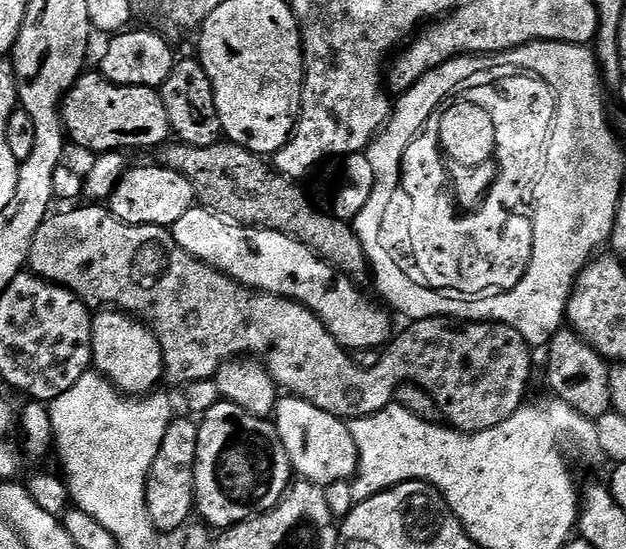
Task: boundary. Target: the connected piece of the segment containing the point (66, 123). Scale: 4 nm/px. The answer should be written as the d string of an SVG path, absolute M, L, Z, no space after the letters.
M83 72L74 81L66 97L62 99L60 113L62 116L62 128L66 131L66 137L74 142L80 149L94 150L95 155L107 152L131 152L137 146L154 146L158 148L171 137L168 112L164 108L164 100L161 93L153 86L121 86L112 84L101 72Z

